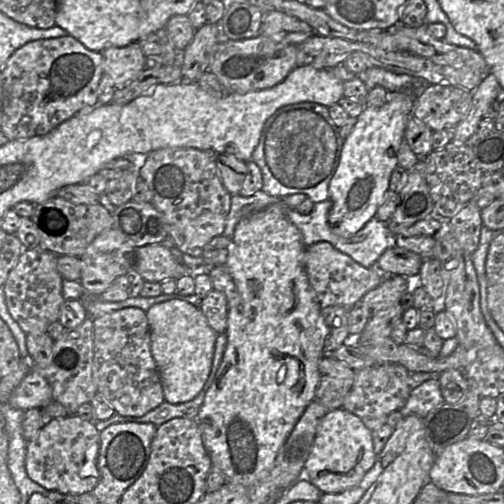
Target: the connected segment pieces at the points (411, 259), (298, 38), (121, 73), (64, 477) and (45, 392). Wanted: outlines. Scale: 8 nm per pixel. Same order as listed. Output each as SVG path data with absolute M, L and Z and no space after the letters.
M392 246L382 253L376 266L387 274L400 275L417 281L423 261L424 259L415 252Z
M279 10L264 12L260 34L281 43L299 45L315 35L306 22Z
M139 42L102 51L103 73L111 77L115 89L135 79L145 69L145 55Z
M77 415L53 418L28 442L26 471L28 476L50 491L64 495L91 493L99 481L97 458L100 450L100 432L94 421Z
M31 370L13 390L8 403L17 409L26 411L43 408L53 400L50 383L38 372Z

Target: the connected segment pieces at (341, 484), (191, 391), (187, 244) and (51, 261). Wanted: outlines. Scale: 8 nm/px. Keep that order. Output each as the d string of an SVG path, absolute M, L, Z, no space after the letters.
M338 408L320 420L311 452L304 465L304 477L322 493L340 493L358 485L377 459L371 430L351 412Z
M172 299L152 305L146 316L150 328L152 357L161 378L164 400L171 404L188 402L202 390L211 371L216 333L193 304Z
M162 148L152 151L148 155L133 154L130 156L121 157L121 158L130 159L131 162L137 166L137 169L139 170L139 176L141 176L146 181L149 188L153 192L152 203L160 212L164 214L166 218L166 222L168 224L168 234L174 239L175 246L183 253L193 257L202 256L205 245L208 242L210 242L214 237L221 236L223 234L225 229L226 219L230 212L232 195L226 190L220 179L217 164L216 164L217 155L218 154L212 150L198 150L195 148Z
M44 248L24 249L3 285L5 300L12 318L26 334L40 334L59 321L65 301L62 295L63 277L57 270L59 255Z

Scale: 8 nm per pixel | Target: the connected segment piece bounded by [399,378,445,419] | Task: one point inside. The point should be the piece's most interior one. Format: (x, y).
(426, 397)

